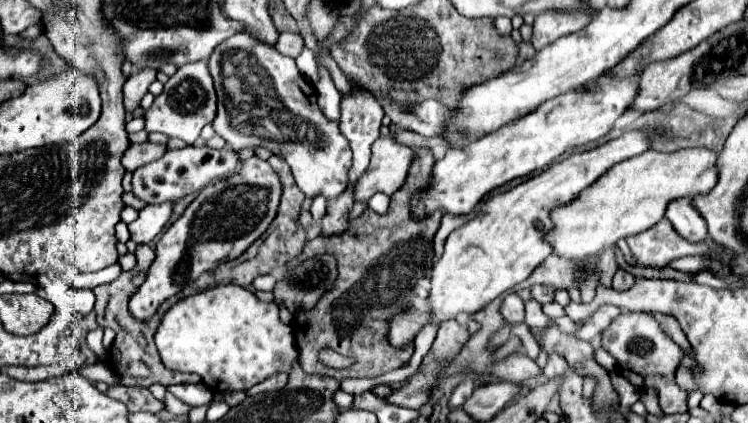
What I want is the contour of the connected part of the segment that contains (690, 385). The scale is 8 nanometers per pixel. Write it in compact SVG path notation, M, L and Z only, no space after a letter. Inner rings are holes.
M680 367L676 371L676 382L677 384L687 390L687 391L695 391L697 390L697 385L695 385L695 381L693 379L693 376L688 369L688 367Z

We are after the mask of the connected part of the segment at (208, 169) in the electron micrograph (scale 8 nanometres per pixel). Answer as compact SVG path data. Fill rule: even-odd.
M189 145L185 149L173 149L167 151L161 159L133 171L133 193L145 203L177 201L189 193L203 189L217 177L227 177L229 173L235 173L239 163L239 153L233 149L211 149L207 145Z

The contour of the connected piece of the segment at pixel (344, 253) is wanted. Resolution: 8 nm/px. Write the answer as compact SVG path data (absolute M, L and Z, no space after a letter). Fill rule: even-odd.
M415 149L409 175L405 179L405 185L393 193L391 197L391 209L387 215L377 215L371 209L365 209L363 215L351 221L347 233L341 235L319 235L313 241L305 243L303 253L299 259L289 261L287 267L295 267L301 261L329 253L337 259L339 279L337 287L333 287L311 311L295 313L291 325L297 329L297 345L301 345L301 359L299 365L309 375L327 375L337 381L349 379L349 377L379 377L391 369L401 367L409 361L413 349L389 349L387 343L387 329L389 329L389 317L401 309L409 307L409 293L417 279L425 277L429 271L429 265L435 261L433 253L433 235L439 227L441 211L433 213L431 217L415 223L409 217L409 197L413 191L419 191L427 185L431 167L433 167L433 155L431 149ZM371 293L399 293L395 301L375 301ZM323 349L333 349L341 355L353 357L355 363L345 369L333 369L319 361L319 353Z

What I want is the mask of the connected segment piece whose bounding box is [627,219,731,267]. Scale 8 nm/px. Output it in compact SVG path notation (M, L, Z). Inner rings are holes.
M661 219L657 225L649 227L637 237L627 237L627 245L637 263L655 267L665 267L673 259L685 255L713 255L717 251L727 255L731 253L729 249L717 245L713 239L705 239L699 243L685 241L681 235L677 235L677 231L671 227L667 219Z

